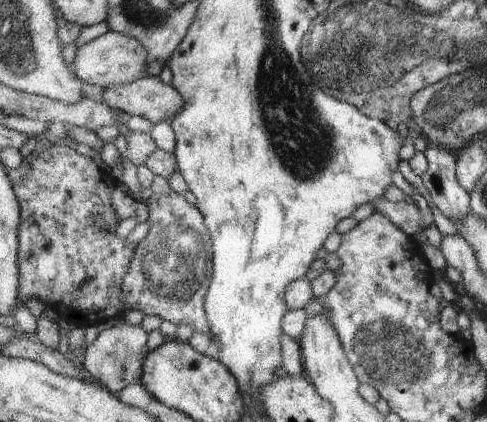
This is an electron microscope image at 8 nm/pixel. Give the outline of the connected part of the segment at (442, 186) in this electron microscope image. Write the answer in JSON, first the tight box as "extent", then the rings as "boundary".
{"extent":[423,146,470,221],"boundary":[[[429,146],[425,151],[428,163],[423,185],[432,202],[450,221],[464,219],[470,210],[470,197],[458,184],[455,175],[456,157],[446,149]]]}

